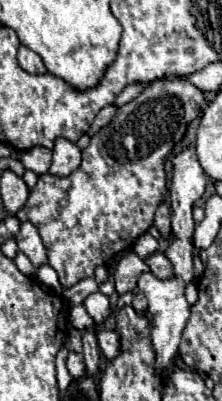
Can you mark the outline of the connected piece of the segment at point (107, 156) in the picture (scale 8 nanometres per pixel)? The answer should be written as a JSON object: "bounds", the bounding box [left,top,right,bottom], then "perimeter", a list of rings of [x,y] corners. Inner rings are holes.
{"bounds":[16,78,204,288],"perimeter":[[[186,78],[156,80],[132,102],[120,106],[112,122],[92,136],[90,146],[82,150],[82,164],[78,170],[74,170],[70,176],[42,174],[38,178],[38,184],[30,192],[24,208],[16,212],[16,218],[28,220],[38,228],[48,250],[48,264],[58,272],[60,284],[64,288],[70,288],[78,280],[92,276],[96,266],[108,266],[116,252],[130,250],[138,236],[154,224],[154,212],[168,194],[166,158],[186,136],[190,122],[200,114],[204,102],[204,92]],[[60,200],[70,200],[70,210],[62,210]]]}

